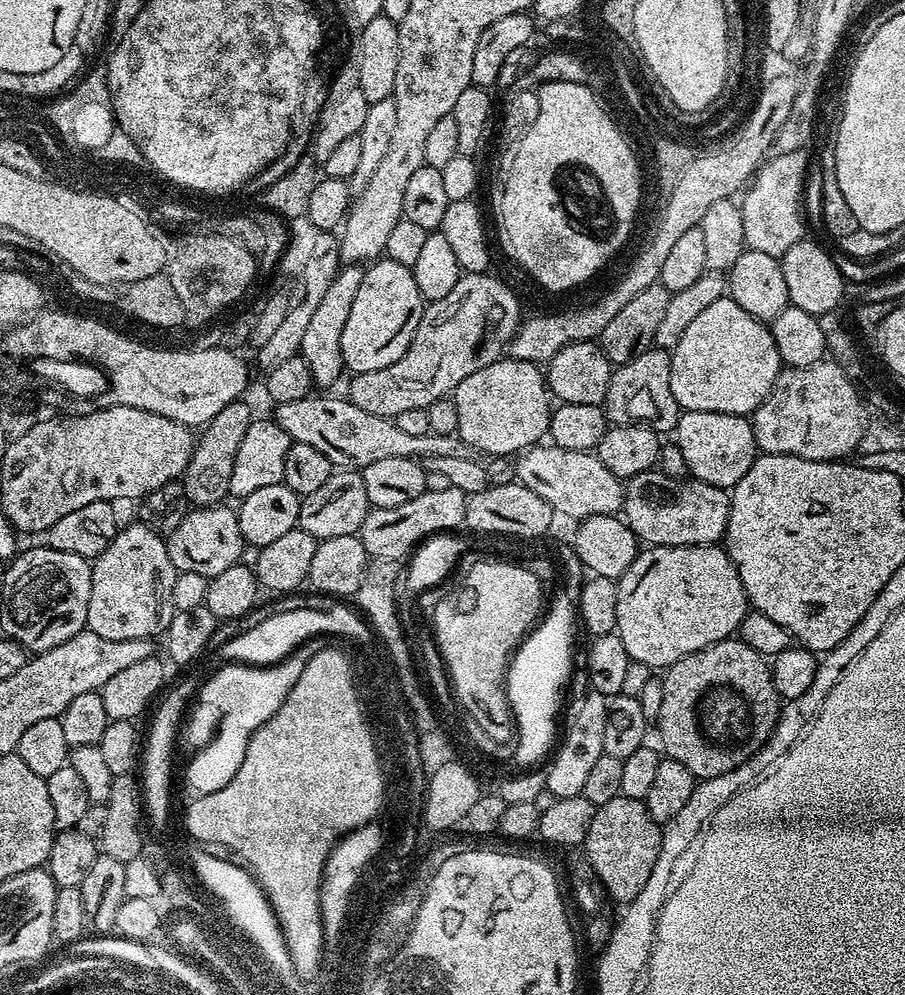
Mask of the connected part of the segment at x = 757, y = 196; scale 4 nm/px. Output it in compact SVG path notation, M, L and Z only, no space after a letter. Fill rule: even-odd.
M799 148L773 155L747 185L740 213L744 242L751 251L779 258L794 246L794 242L805 239L804 212L800 203L804 200L804 175L808 172L806 153L804 148Z

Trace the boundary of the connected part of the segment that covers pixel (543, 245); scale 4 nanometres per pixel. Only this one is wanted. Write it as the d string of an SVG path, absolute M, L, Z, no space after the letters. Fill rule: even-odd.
M550 82L540 85L536 96L538 100L536 128L529 128L518 146L514 166L511 167L510 176L506 181L505 194L498 205L500 244L510 259L517 260L524 268L532 268L533 278L542 287L549 288L552 292L564 292L567 288L576 288L579 284L586 283L607 260L611 261L616 256L612 248L616 248L616 244L624 240L624 232L628 232L628 224L632 220L632 208L636 208L636 164L632 164L628 148L624 148L623 142L616 137L616 128L608 124L608 116L600 112L595 94L586 86L572 82Z

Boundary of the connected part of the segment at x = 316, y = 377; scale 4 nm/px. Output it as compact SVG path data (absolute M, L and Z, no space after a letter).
M348 264L341 267L340 273L332 279L322 302L314 309L310 323L306 326L306 335L302 338L299 355L303 356L306 366L310 366L313 385L328 390L332 383L339 378L340 372L345 371L342 358L342 329L350 319L350 309L354 306L354 298L358 295L358 286L362 286L365 269L360 264Z

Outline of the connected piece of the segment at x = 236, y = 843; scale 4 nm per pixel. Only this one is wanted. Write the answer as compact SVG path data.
M317 650L274 715L252 733L238 774L226 782L223 791L210 794L187 815L187 825L196 835L224 841L229 853L237 852L241 856L239 859L247 865L268 897L291 960L303 976L316 972L316 964L324 958L320 886L327 858L341 837L374 819L376 800L381 796L376 755L372 752L372 744L368 744L364 724L360 724L360 712L356 700L352 700L352 684L346 679L346 671L344 660L336 656L336 652Z

